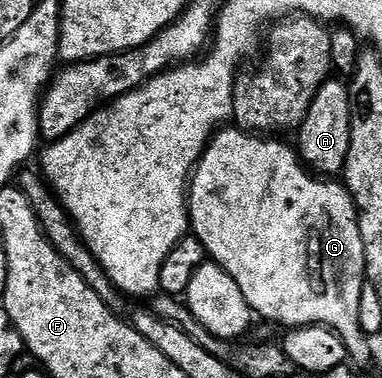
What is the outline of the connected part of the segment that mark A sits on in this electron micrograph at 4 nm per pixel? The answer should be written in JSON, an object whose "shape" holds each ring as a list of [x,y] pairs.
{"shape":[[[331,77],[326,80],[324,85],[320,85],[320,93],[316,93],[316,101],[312,101],[312,109],[308,109],[308,117],[304,117],[304,121],[302,122],[301,127],[297,128],[296,136],[298,135],[298,143],[296,142],[296,150],[298,153],[298,158],[302,160],[303,163],[306,164],[307,168],[313,174],[319,177],[338,177],[345,172],[346,162],[348,161],[348,145],[352,145],[352,121],[350,118],[352,117],[352,105],[350,104],[350,89],[349,86],[345,82],[342,83],[337,77]]]}

